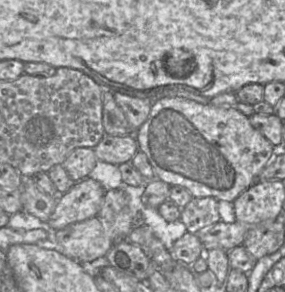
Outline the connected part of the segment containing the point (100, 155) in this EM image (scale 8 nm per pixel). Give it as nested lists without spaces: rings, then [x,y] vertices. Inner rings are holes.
[[[105,133],[93,149],[98,160],[118,166],[131,161],[139,146],[135,134],[111,136]]]

